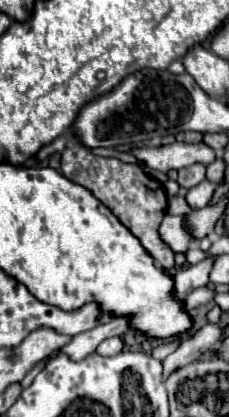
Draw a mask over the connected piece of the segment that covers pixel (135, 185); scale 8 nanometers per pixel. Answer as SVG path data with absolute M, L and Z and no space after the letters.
M69 146L61 154L61 172L71 182L85 186L97 200L101 200L119 220L125 224L143 244L143 248L163 266L175 266L173 250L161 240L159 224L167 210L167 196L163 186L149 178L137 164L125 164L119 158L103 158L95 156L91 150L83 146Z

